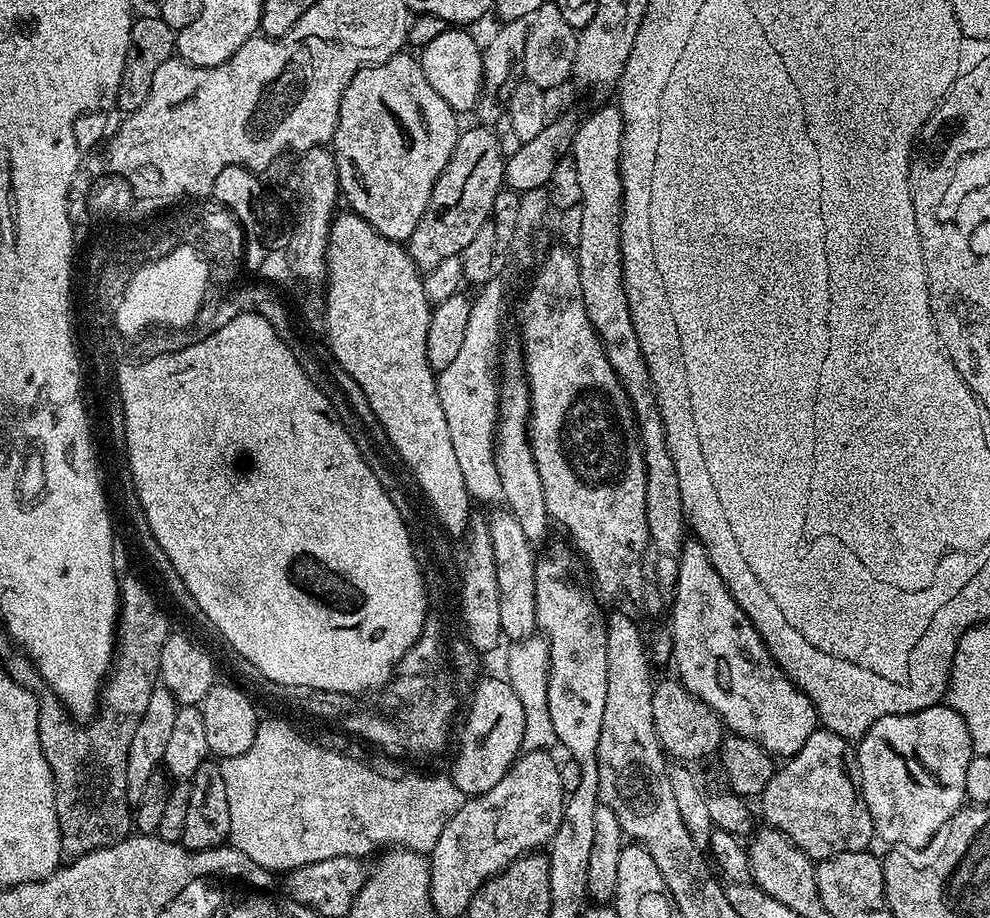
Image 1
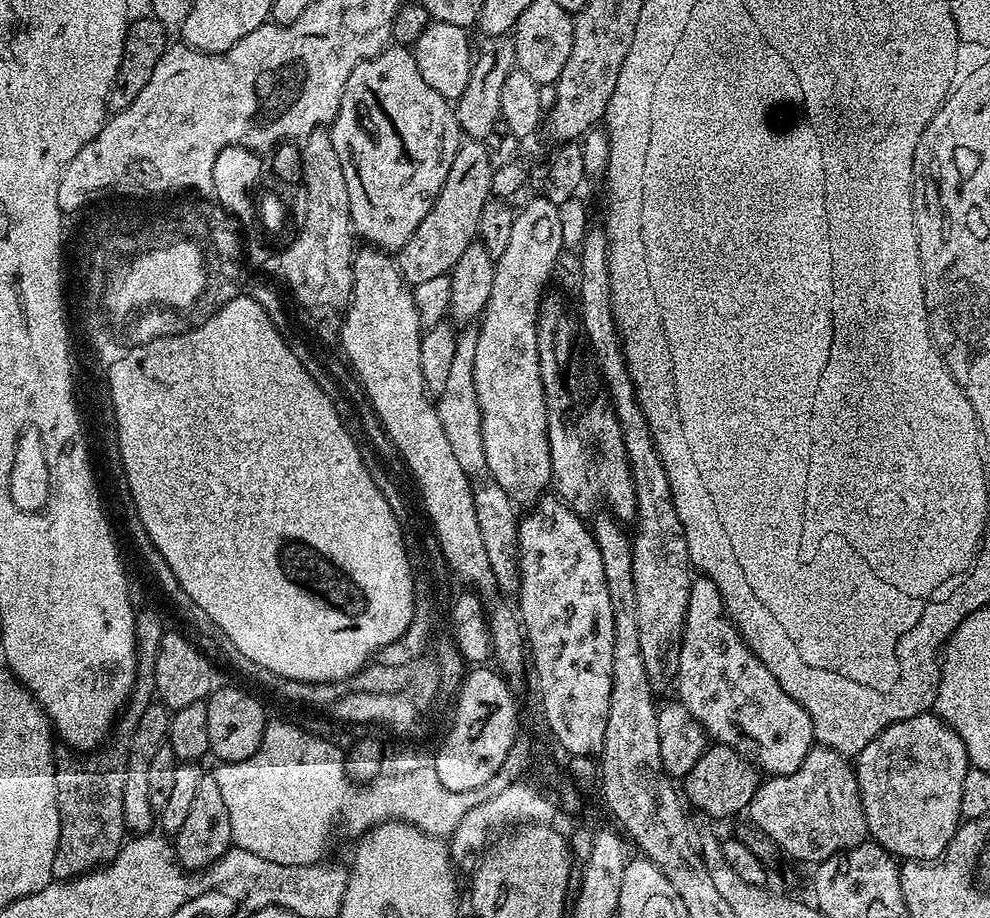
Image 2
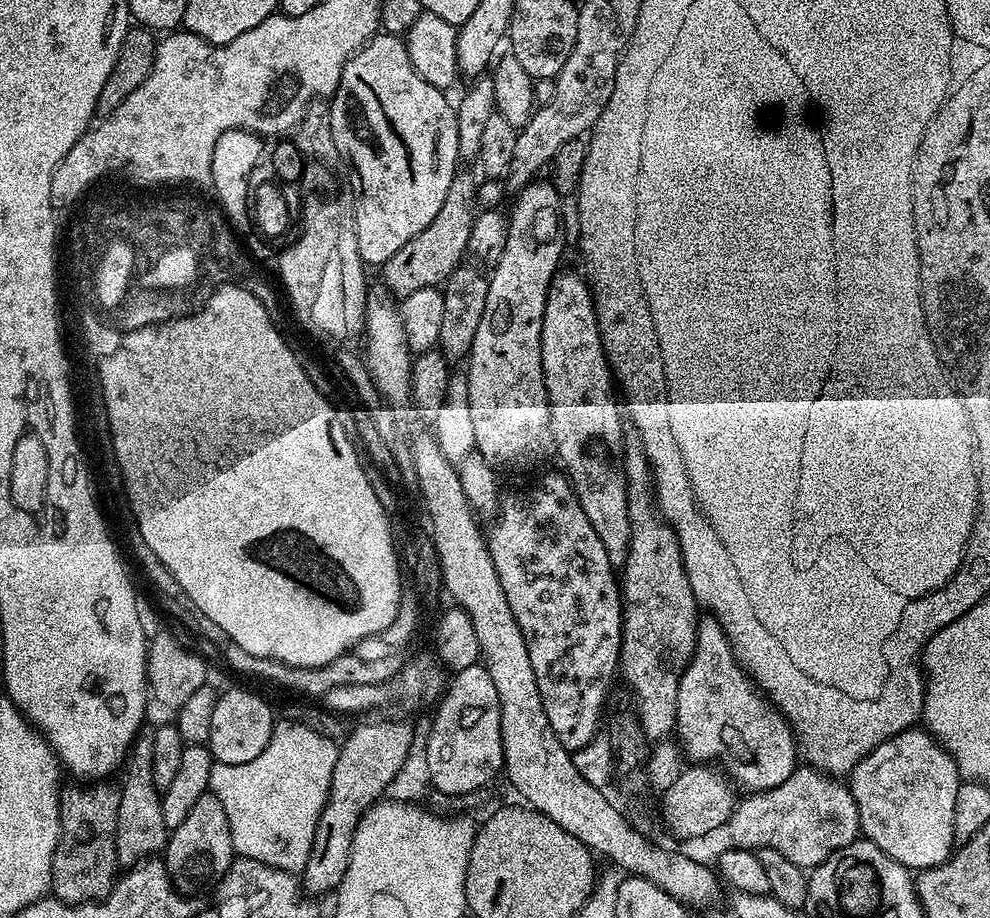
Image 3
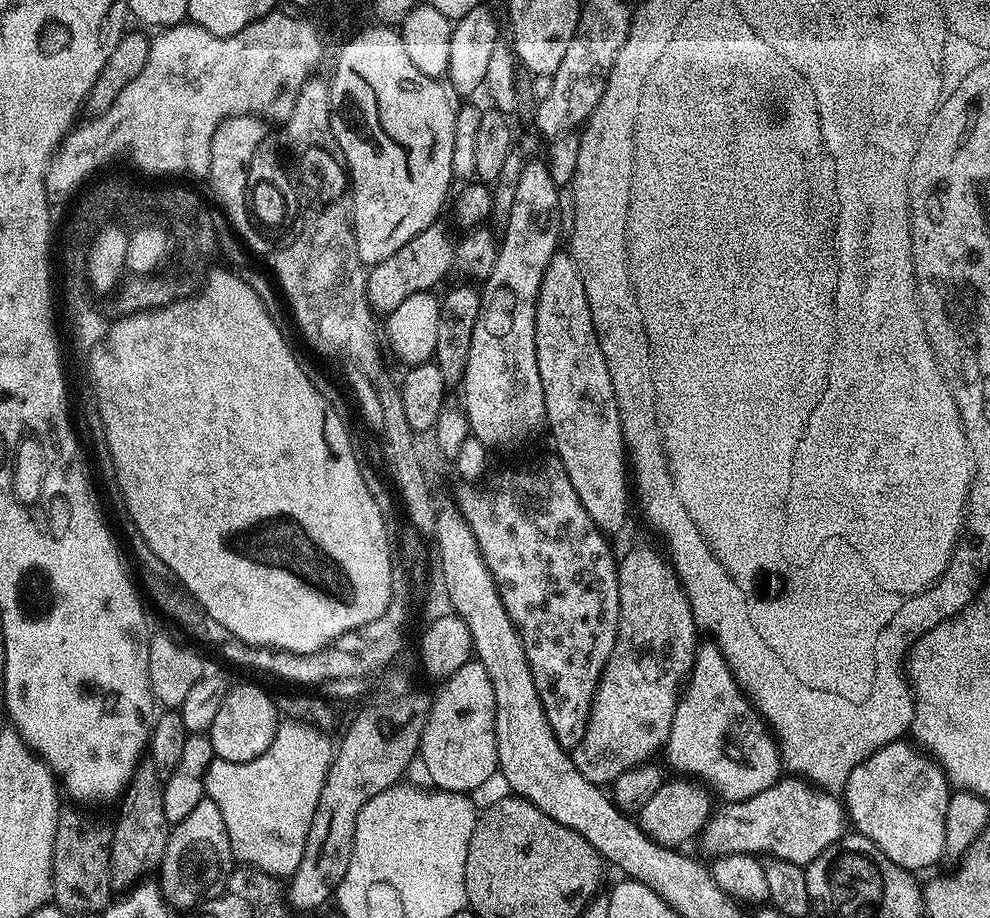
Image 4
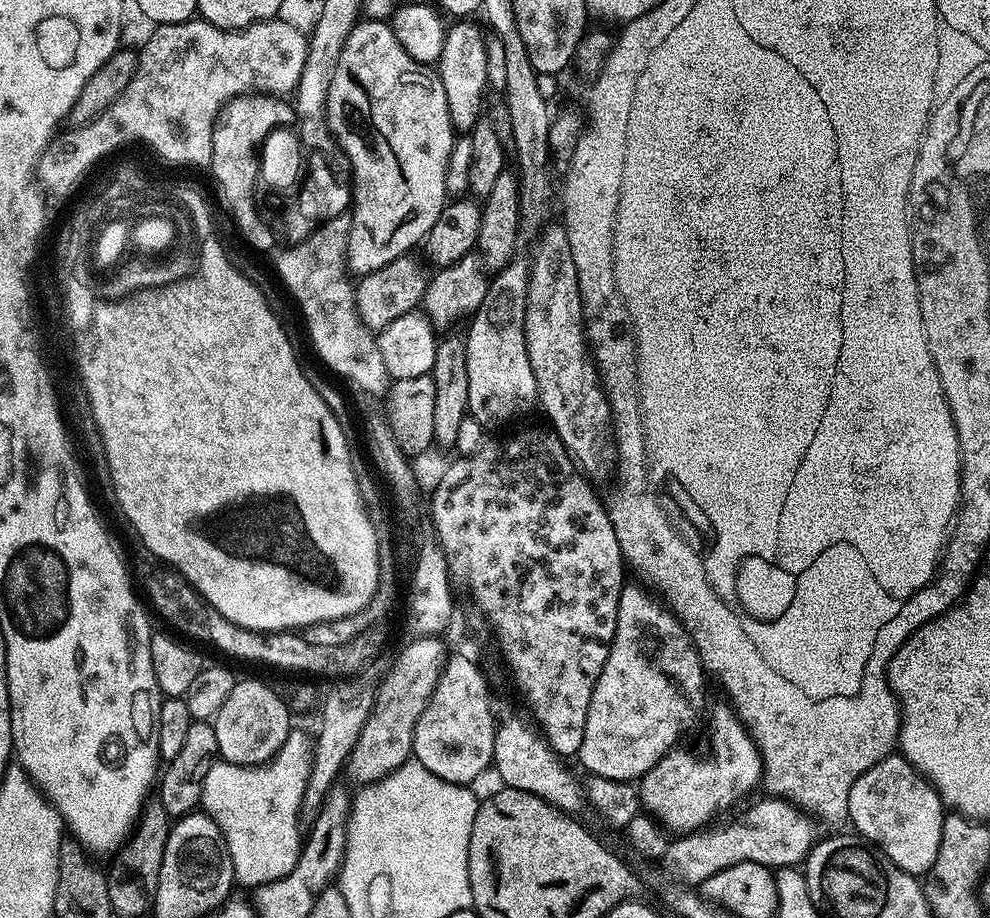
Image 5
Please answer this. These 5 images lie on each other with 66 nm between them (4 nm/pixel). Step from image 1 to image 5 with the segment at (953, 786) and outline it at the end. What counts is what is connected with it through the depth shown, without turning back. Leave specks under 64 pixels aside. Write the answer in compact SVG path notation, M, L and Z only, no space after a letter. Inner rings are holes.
M893 754L880 760L866 774L851 781L847 789L848 820L855 831L869 844L876 845L894 866L906 870L920 878L931 872L934 858L938 858L938 842L942 842L942 822L946 815L946 805L936 792L936 787L913 766L903 754Z

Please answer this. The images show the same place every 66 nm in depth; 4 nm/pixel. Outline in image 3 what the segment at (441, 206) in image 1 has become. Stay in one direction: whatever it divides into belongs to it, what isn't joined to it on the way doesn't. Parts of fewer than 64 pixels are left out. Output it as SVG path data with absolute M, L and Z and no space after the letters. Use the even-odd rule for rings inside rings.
M464 170L457 171L446 194L446 202L442 202L442 210L434 222L430 222L426 230L414 234L414 238L410 238L410 242L406 242L406 246L402 246L402 250L398 250L398 254L394 254L382 266L384 284L393 297L403 298L414 294L414 290L443 285L448 275L465 259L474 219L471 204L477 196L478 181Z

